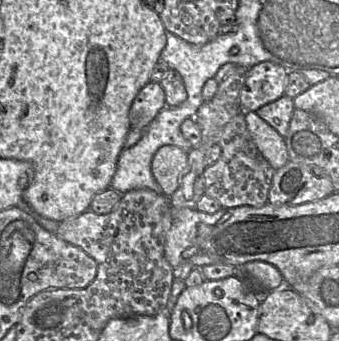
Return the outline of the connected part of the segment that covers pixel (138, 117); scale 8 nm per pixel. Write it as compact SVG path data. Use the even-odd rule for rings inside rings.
M148 82L138 92L130 108L131 129L146 129L165 107L165 93L160 83Z

